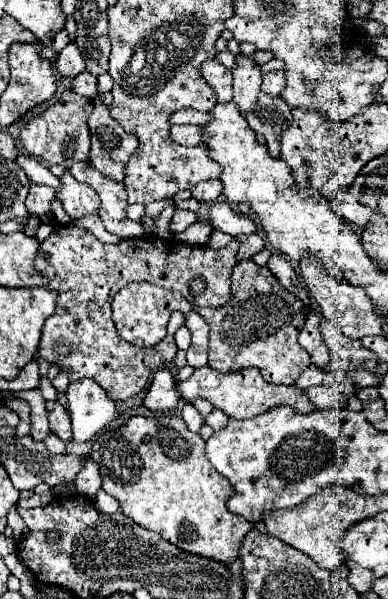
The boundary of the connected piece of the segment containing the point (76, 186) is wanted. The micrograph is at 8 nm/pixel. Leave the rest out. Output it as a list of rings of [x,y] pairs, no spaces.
[[[65,172],[61,178],[61,200],[63,200],[63,208],[71,218],[83,218],[83,216],[97,216],[99,214],[99,200],[97,200],[97,192],[87,186],[77,182],[69,172]]]

